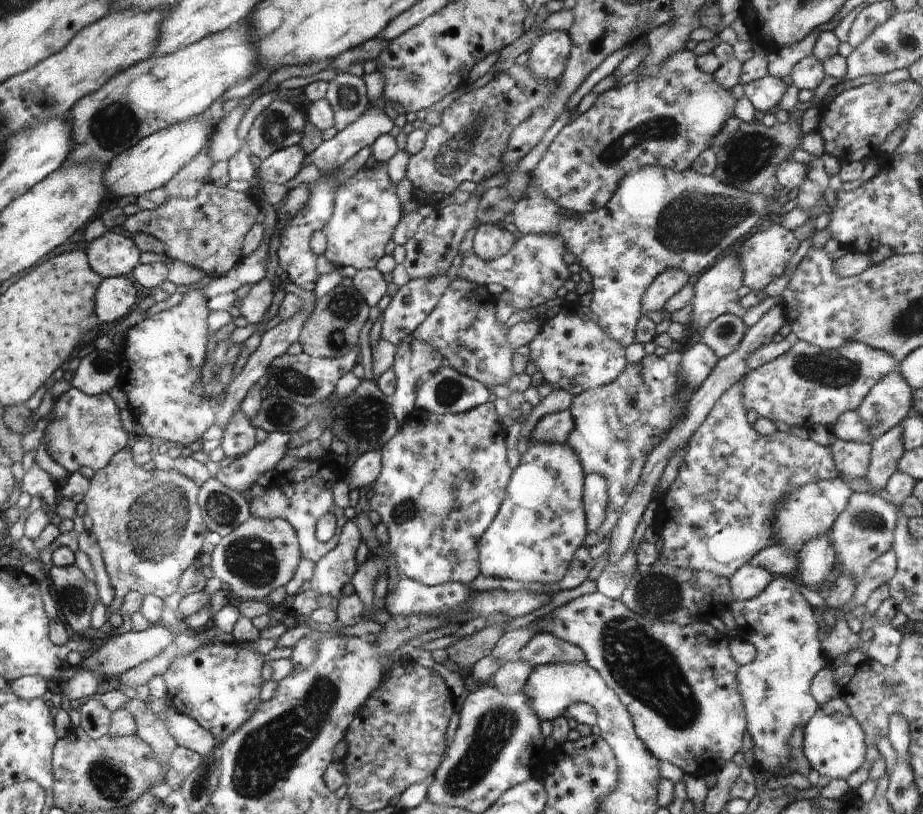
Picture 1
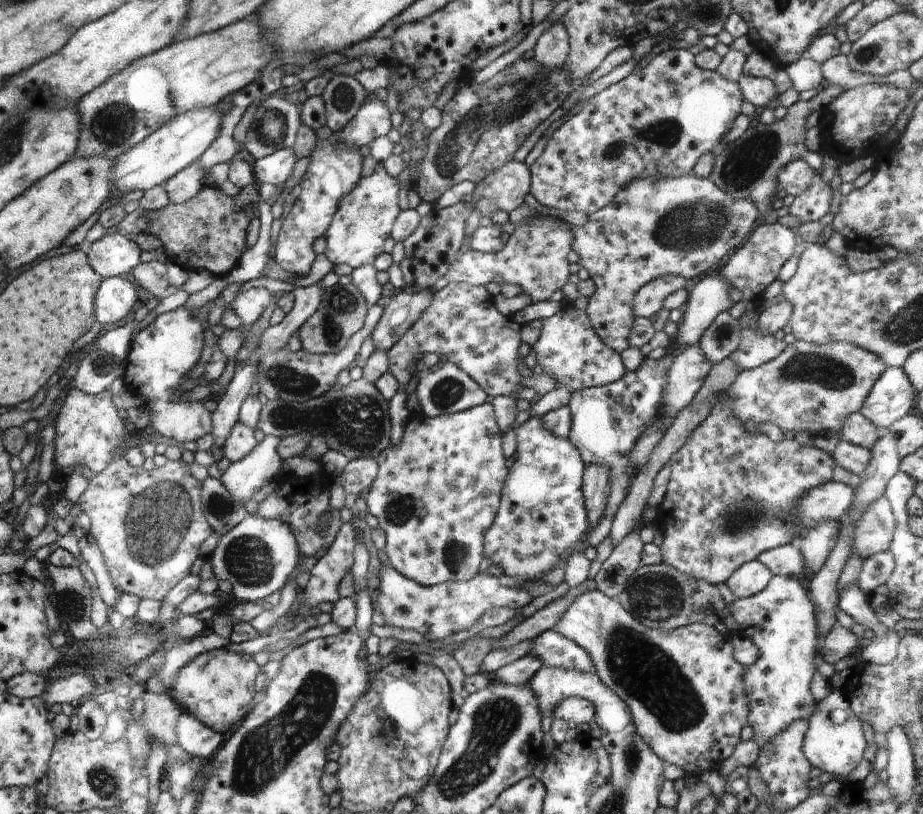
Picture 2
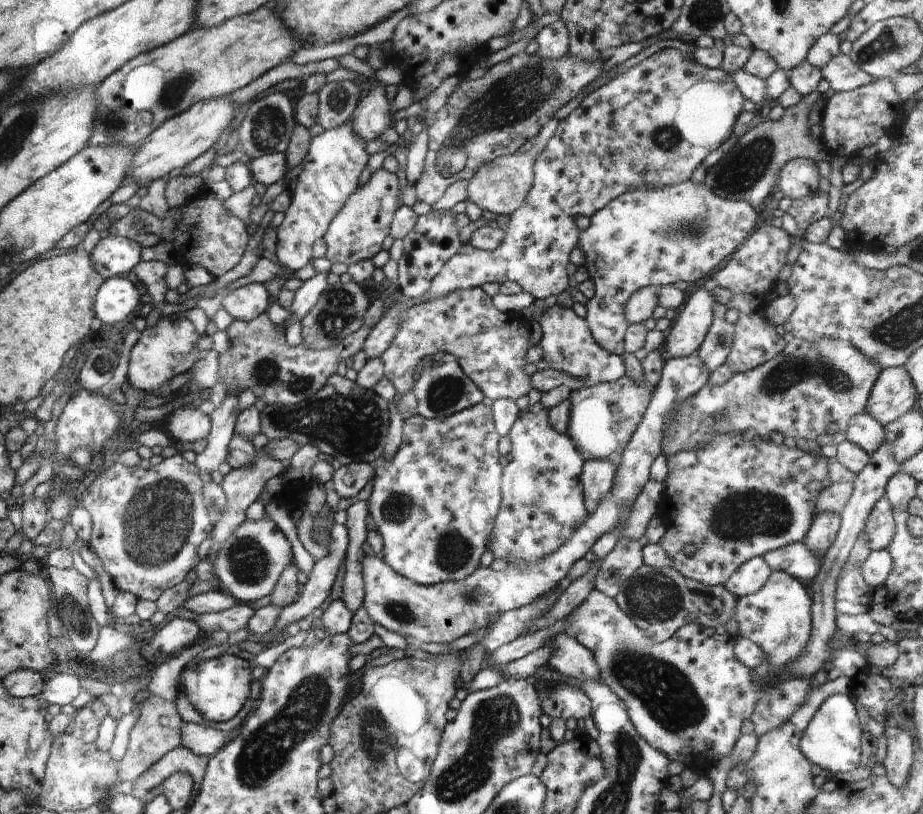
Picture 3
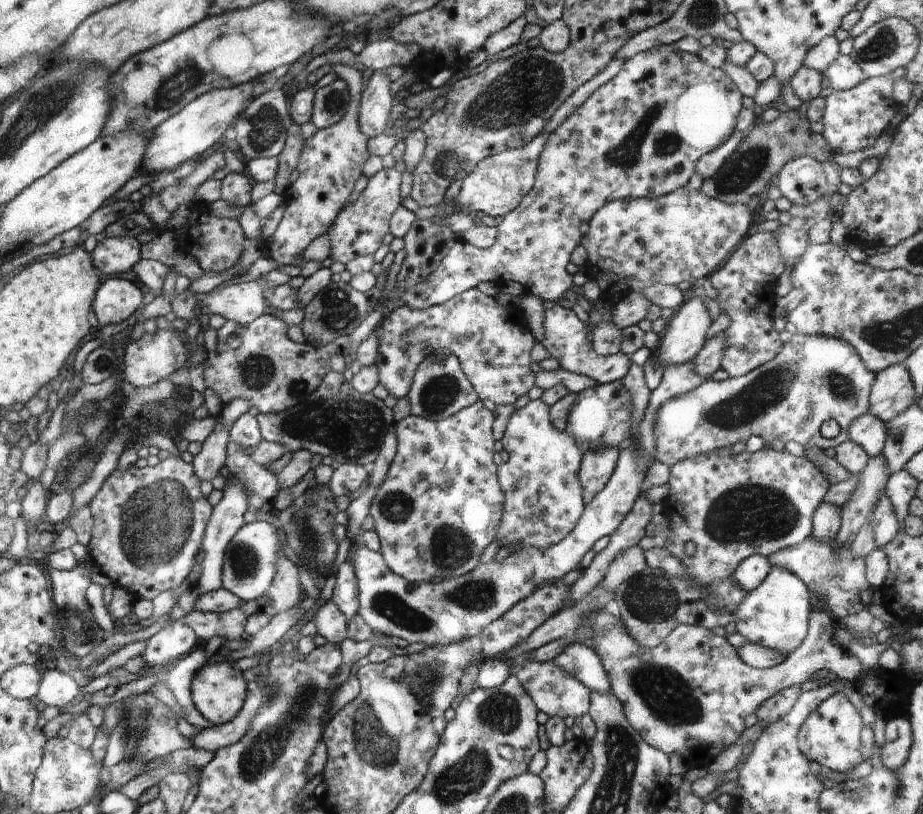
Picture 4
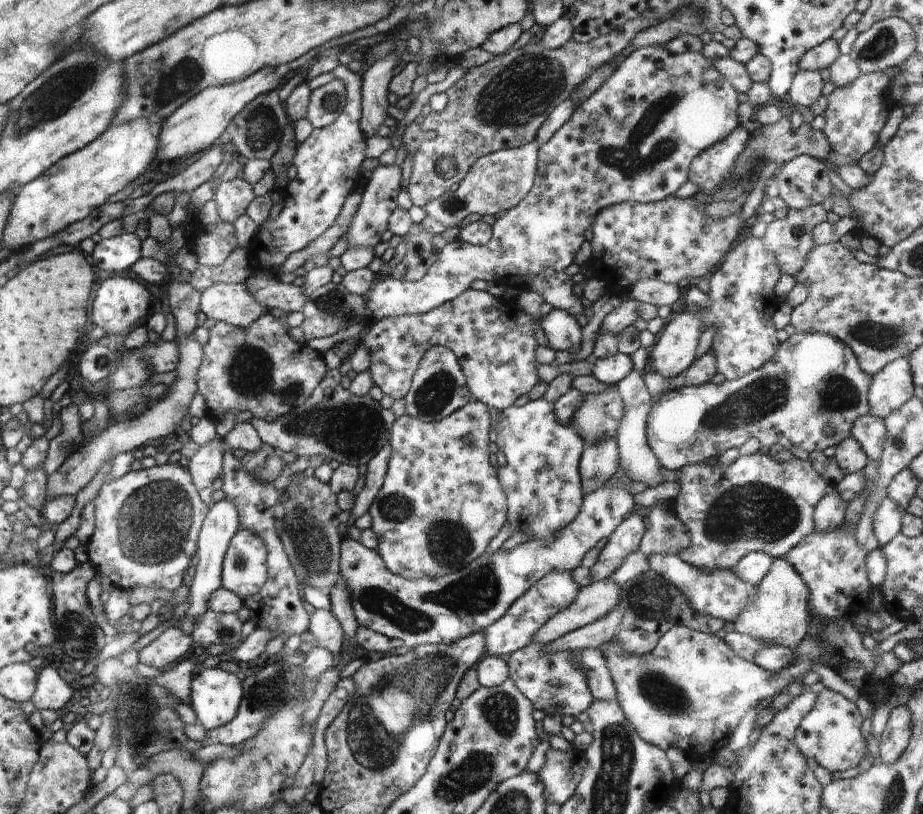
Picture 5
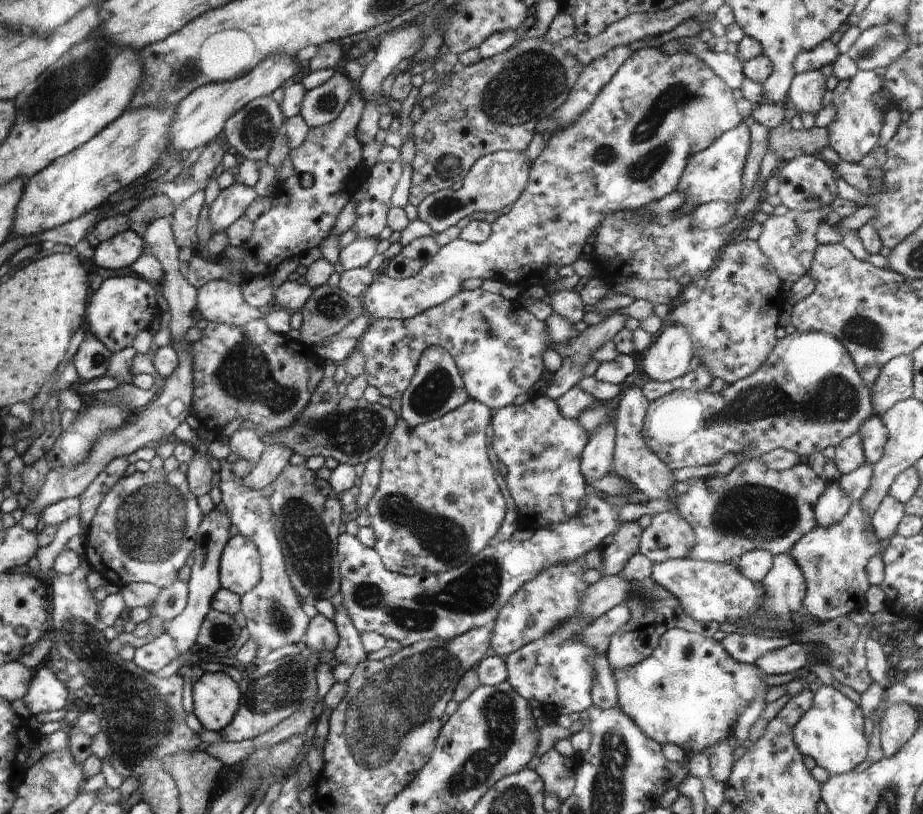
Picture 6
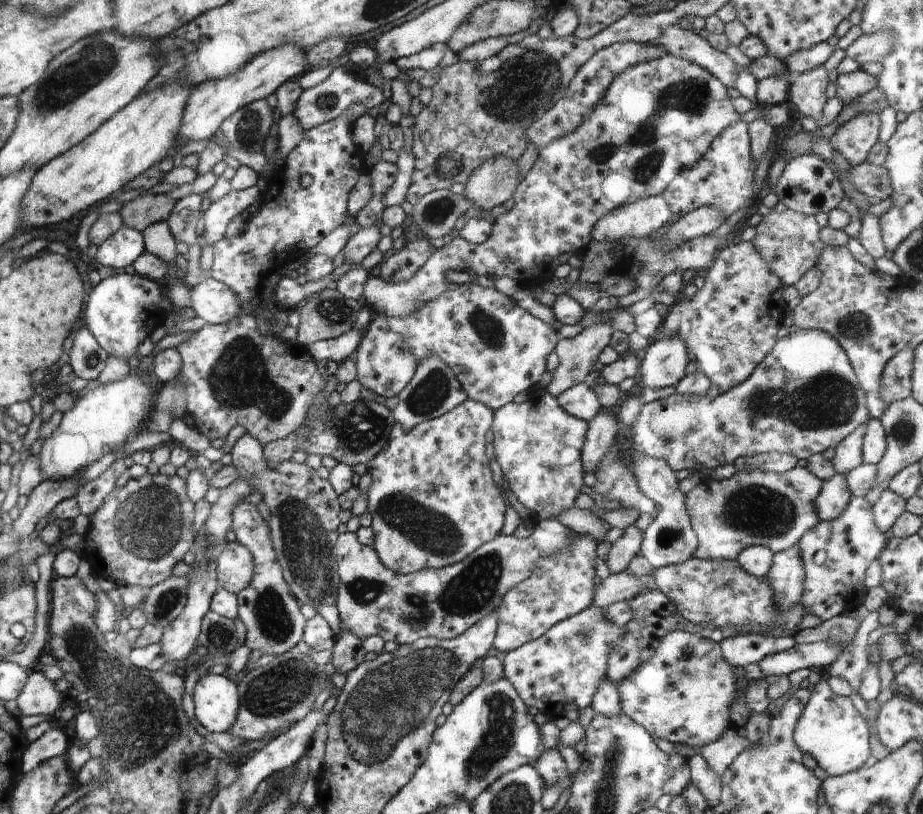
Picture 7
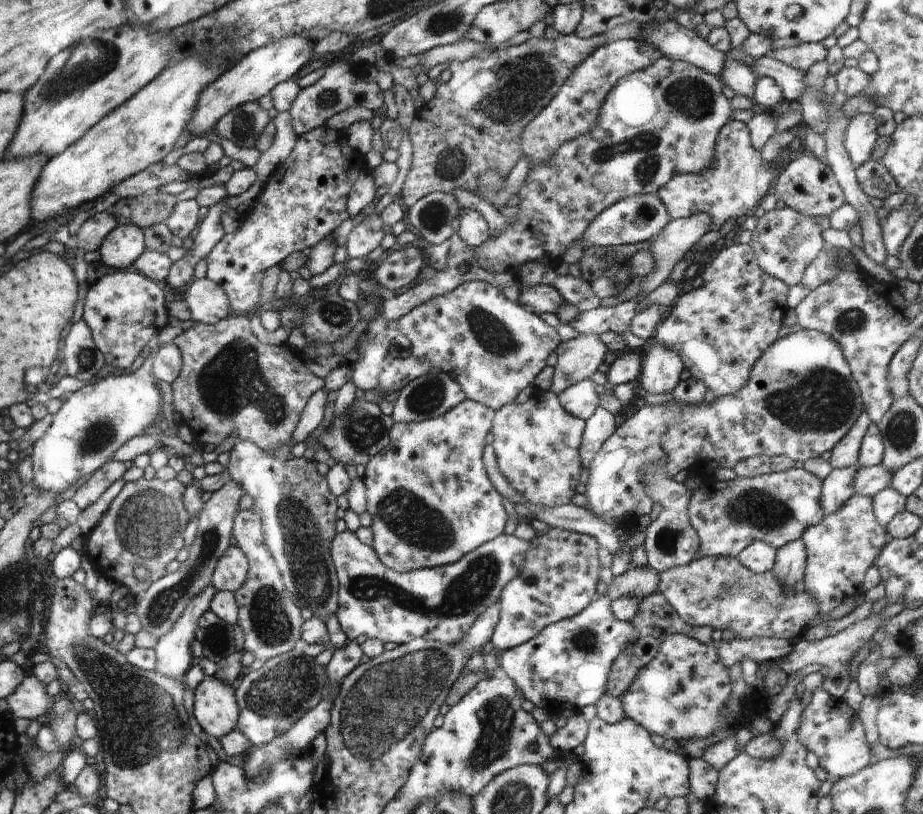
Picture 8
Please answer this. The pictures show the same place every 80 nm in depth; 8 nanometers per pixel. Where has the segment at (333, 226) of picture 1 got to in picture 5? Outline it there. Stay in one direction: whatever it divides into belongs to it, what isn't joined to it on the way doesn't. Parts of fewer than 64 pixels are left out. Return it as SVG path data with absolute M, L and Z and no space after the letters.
M396 164L392 166L379 165L373 171L372 177L364 182L359 207L356 209L356 214L350 218L351 221L343 234L348 240L347 249L374 248L379 242L382 242L382 234L389 230L390 215L398 207L396 197L402 186L400 178L401 166Z

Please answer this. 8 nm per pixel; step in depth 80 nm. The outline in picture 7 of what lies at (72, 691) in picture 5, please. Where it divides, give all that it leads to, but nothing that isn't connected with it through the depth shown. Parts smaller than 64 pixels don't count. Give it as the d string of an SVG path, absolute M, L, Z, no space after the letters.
M39 668L28 675L21 695L16 699L16 704L24 715L52 716L58 714L69 696L56 690L52 682Z

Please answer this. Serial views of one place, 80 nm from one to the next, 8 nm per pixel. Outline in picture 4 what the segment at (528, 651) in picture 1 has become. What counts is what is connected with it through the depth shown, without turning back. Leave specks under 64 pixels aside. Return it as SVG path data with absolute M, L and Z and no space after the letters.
M584 644L566 645L553 660L561 669L574 675L590 691L610 691L610 681L596 651Z

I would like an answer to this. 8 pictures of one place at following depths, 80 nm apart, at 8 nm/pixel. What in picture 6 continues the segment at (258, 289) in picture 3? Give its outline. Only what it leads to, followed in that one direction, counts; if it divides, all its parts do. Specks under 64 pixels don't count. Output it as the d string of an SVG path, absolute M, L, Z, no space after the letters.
M224 279L210 281L197 289L197 309L204 319L215 323L245 325L262 318L258 307L244 301L240 289Z

